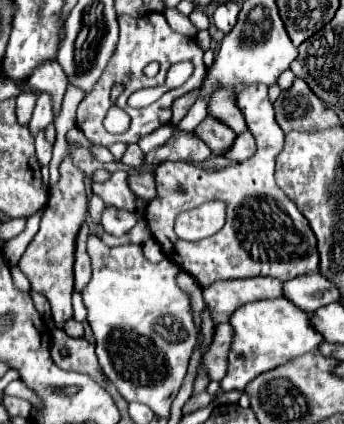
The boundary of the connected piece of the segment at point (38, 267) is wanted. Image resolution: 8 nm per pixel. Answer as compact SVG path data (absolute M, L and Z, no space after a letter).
M68 154L59 164L61 178L57 186L51 190L47 212L41 218L41 228L27 246L27 252L19 262L21 272L29 278L31 288L43 292L51 304L51 316L59 330L63 330L65 322L73 318L71 308L71 290L73 290L73 250L75 250L75 234L85 220L87 210L87 192L83 184L83 174L73 166L71 155Z

